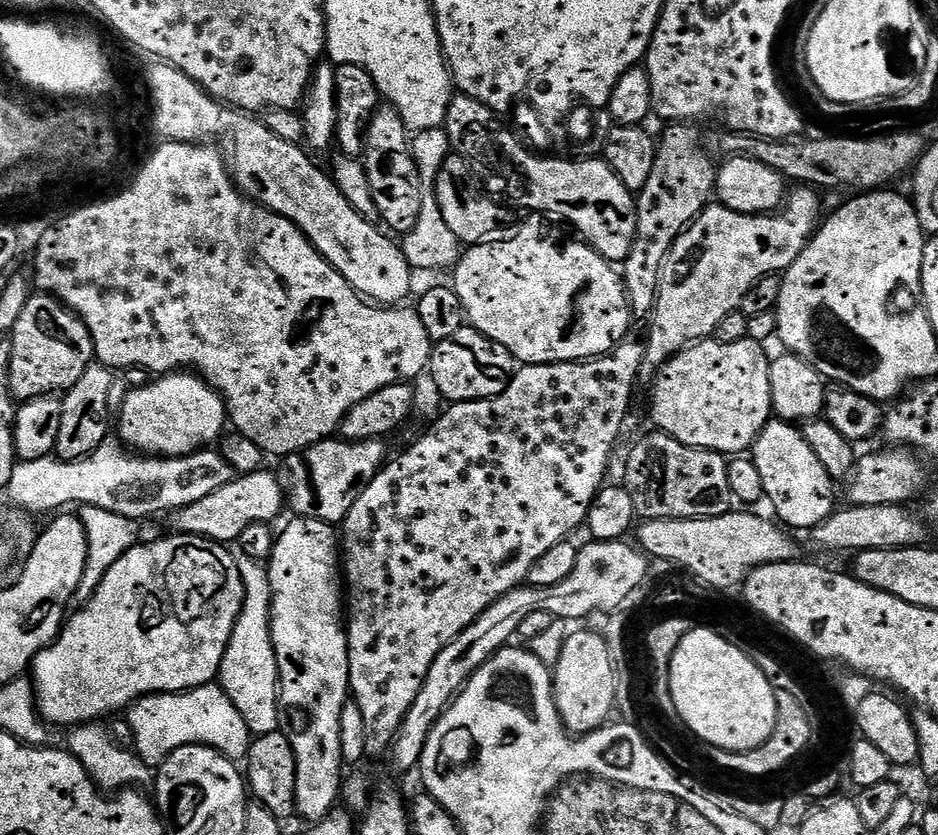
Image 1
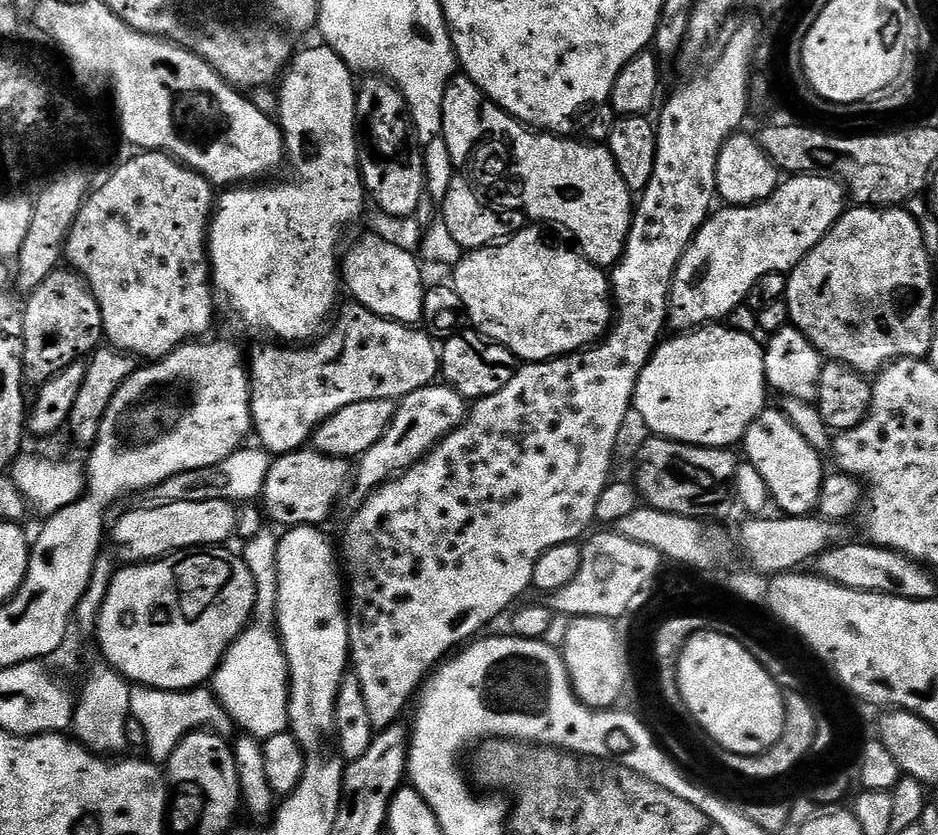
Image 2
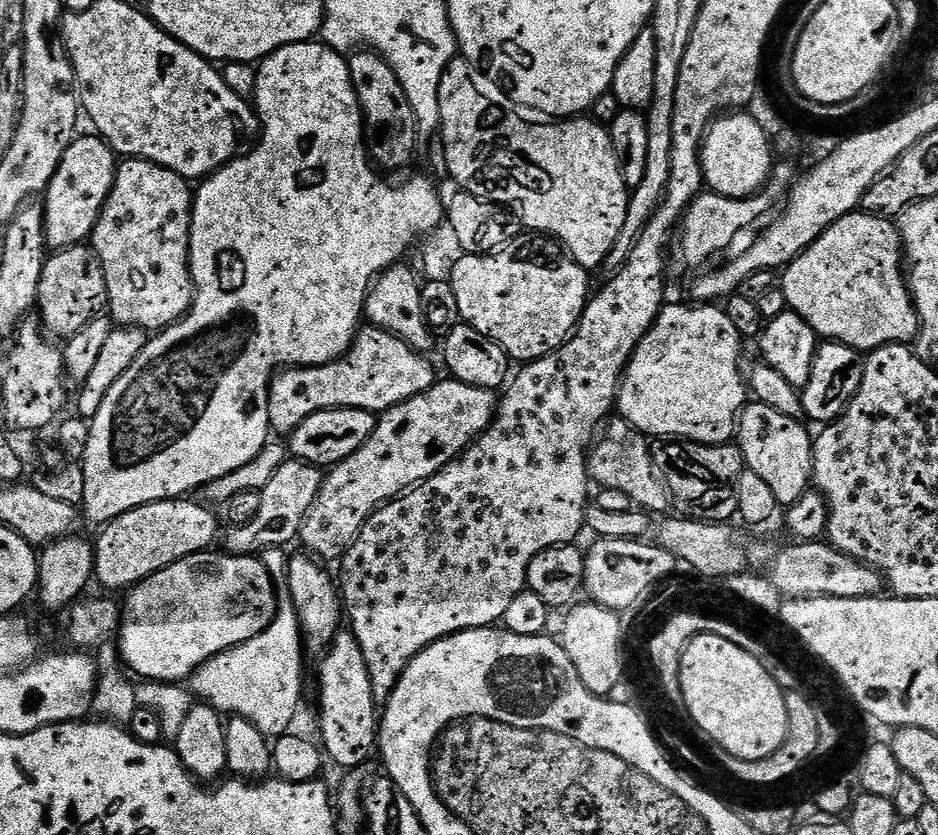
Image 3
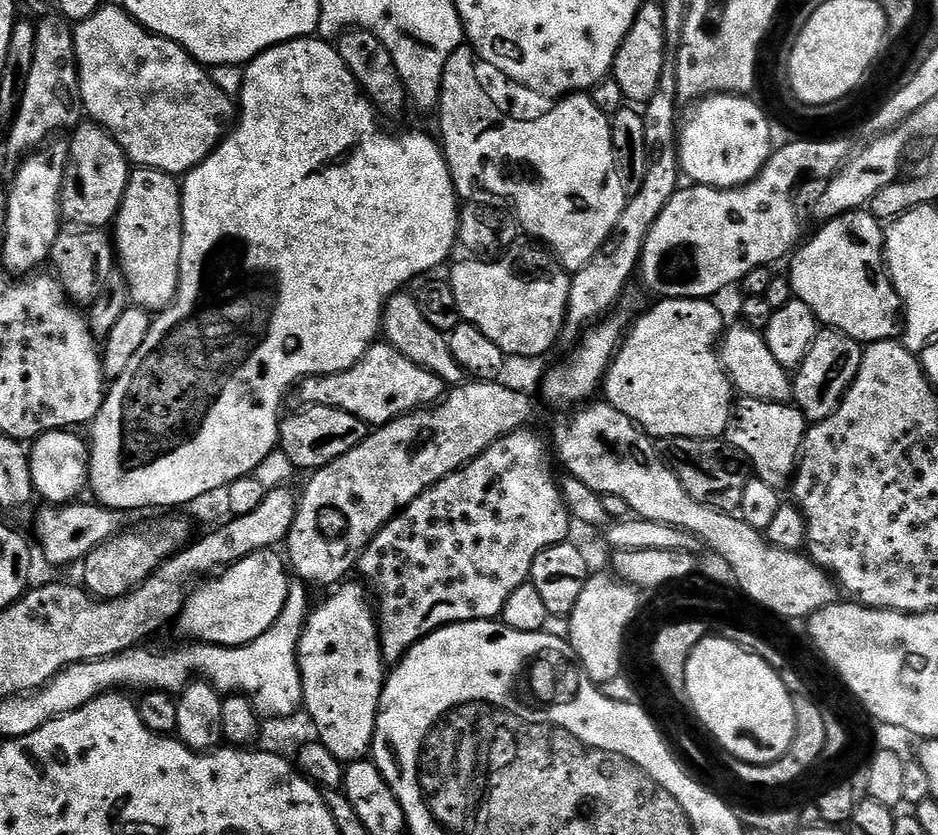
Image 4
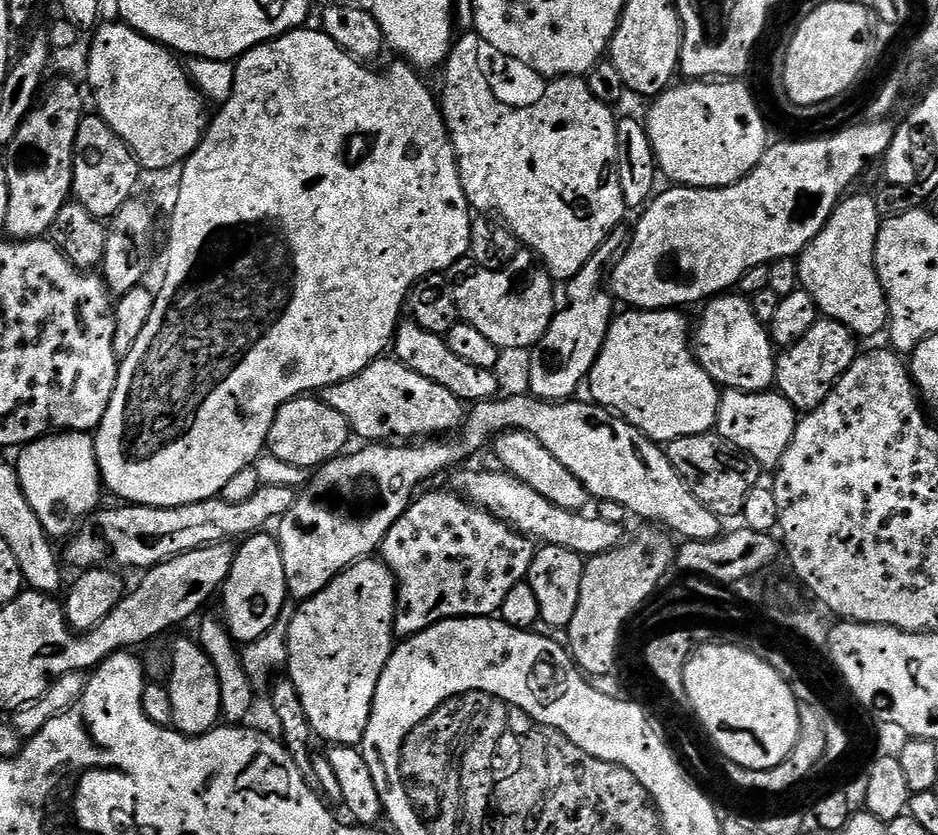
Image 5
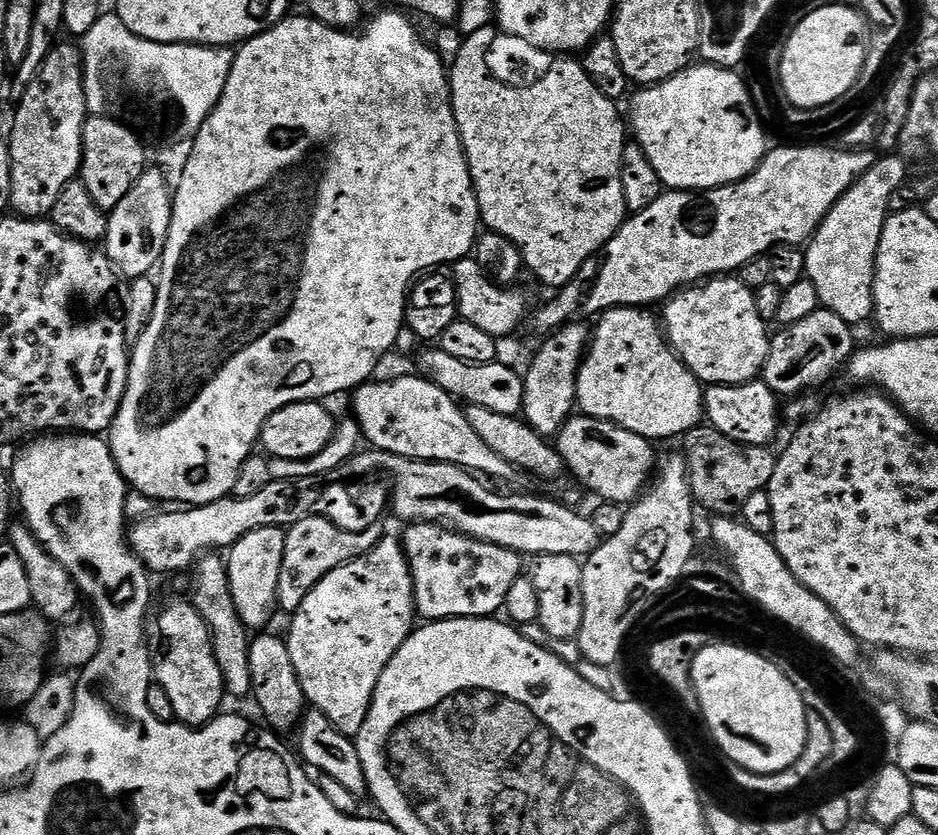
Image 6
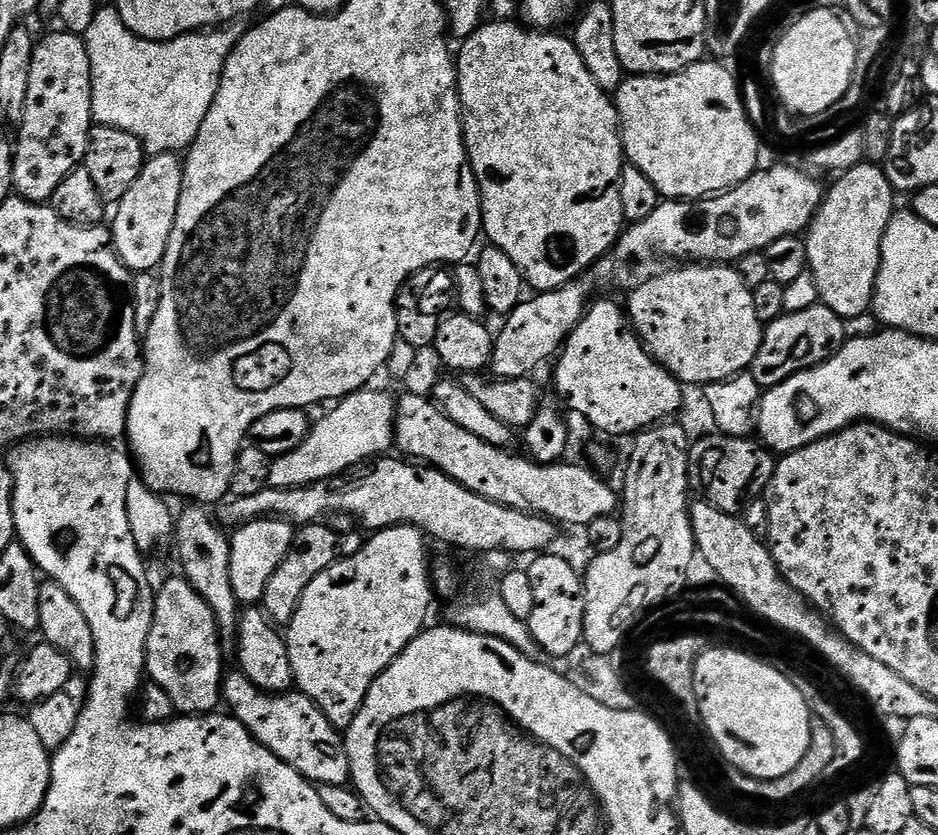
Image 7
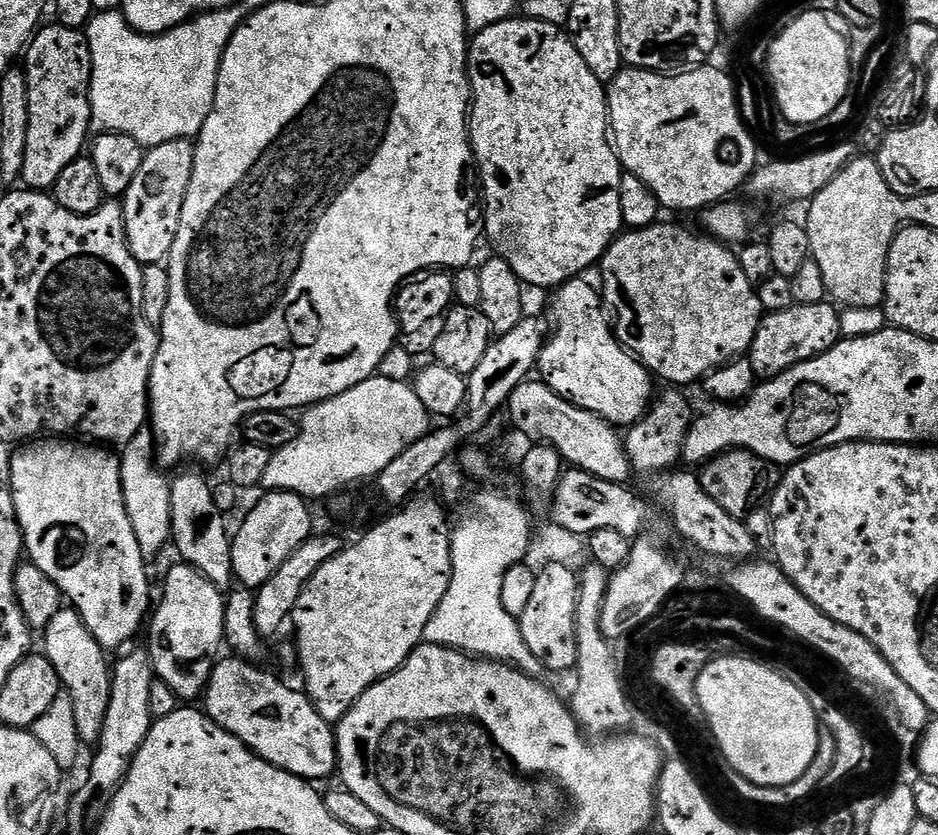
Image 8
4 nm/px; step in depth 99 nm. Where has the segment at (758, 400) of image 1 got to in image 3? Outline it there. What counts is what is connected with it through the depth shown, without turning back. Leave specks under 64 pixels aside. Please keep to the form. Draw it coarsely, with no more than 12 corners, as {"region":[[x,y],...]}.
{"region":[[665,303],[618,412],[726,444],[750,396],[723,307]]}

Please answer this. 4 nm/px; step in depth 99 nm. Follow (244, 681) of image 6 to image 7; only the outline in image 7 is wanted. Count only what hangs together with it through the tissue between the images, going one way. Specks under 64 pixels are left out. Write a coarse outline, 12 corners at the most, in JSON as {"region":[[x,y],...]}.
{"region":[[207,507],[174,520],[185,580],[236,647],[242,605],[230,582],[229,533]]}

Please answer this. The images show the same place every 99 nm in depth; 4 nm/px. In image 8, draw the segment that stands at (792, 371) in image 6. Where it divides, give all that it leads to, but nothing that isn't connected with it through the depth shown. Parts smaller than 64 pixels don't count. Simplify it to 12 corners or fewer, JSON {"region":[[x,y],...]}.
{"region":[[835,303],[765,315],[746,358],[766,381],[839,339]]}

